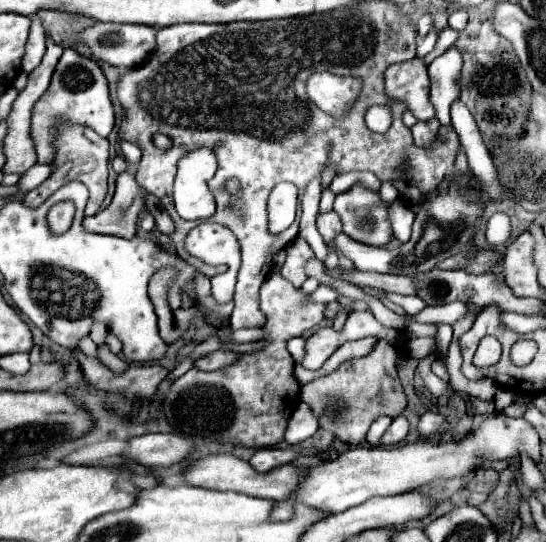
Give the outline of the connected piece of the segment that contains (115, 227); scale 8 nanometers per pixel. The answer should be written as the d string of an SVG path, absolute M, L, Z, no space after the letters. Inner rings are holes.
M123 172L117 178L117 190L109 208L83 220L85 230L97 234L111 234L121 238L137 236L137 218L145 210L145 198L131 172Z

